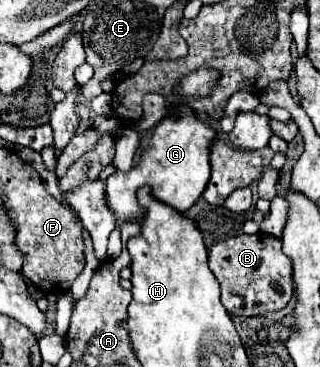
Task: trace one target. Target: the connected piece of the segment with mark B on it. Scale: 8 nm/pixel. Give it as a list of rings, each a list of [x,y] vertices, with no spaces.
[[[257,232],[253,236],[243,234],[235,236],[223,242],[217,242],[209,250],[209,268],[215,274],[215,278],[221,284],[221,302],[231,314],[243,314],[243,316],[253,316],[253,314],[269,314],[285,308],[289,300],[293,298],[293,260],[285,256],[281,240],[275,240],[275,236],[267,236],[263,232]]]

